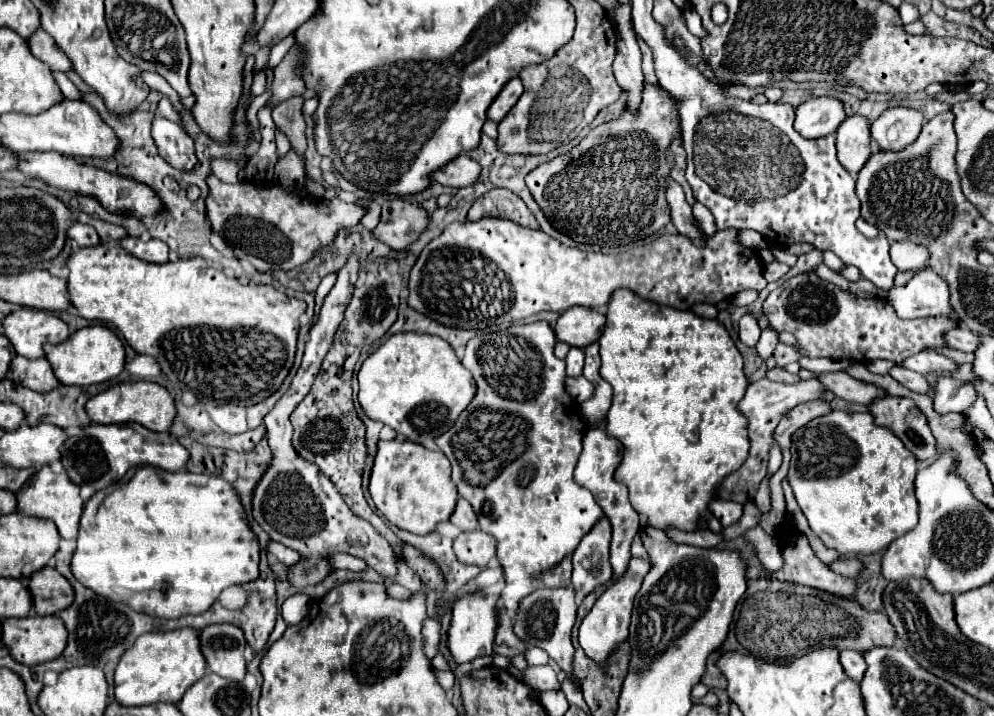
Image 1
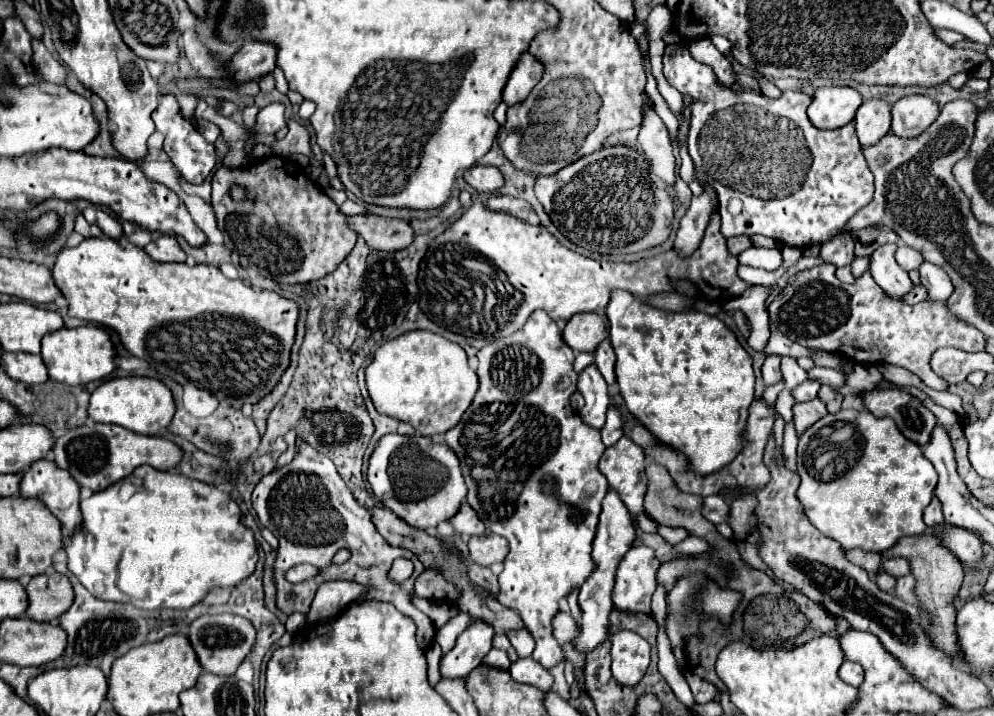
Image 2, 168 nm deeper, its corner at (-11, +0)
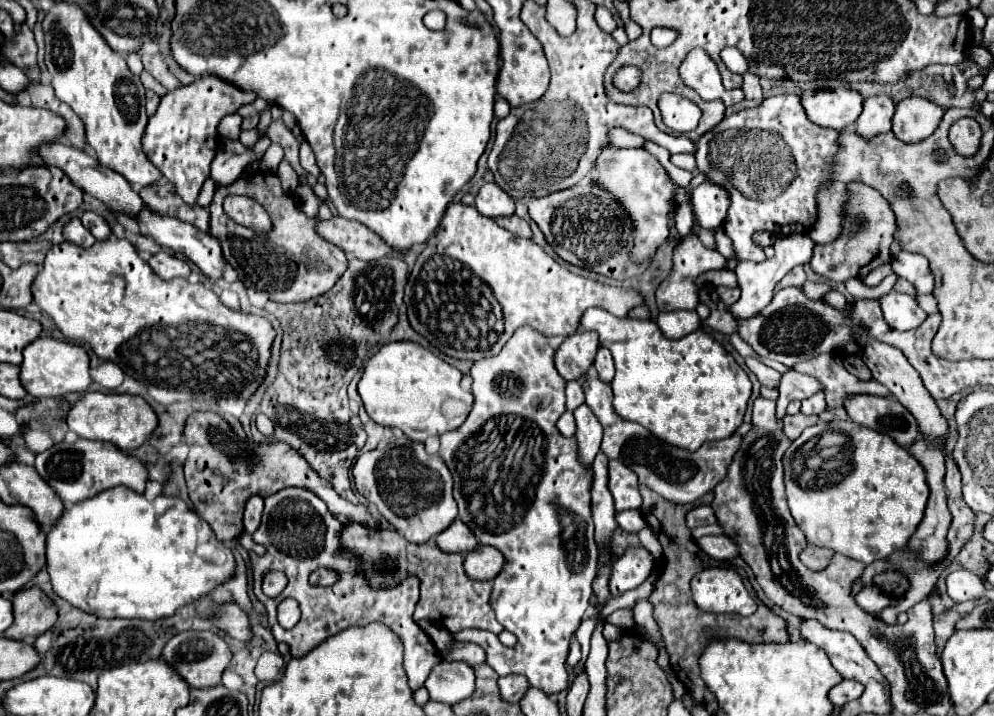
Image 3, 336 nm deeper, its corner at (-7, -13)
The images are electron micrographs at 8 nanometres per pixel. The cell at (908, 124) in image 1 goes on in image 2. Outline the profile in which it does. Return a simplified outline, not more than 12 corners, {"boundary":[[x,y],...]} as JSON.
{"boundary":[[911,94],[893,104],[893,134],[913,138],[935,122],[939,106]]}

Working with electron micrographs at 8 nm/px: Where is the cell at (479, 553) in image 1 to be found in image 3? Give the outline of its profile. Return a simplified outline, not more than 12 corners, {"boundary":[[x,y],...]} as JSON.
{"boundary":[[479,545],[465,555],[465,573],[491,581],[503,567],[495,547]]}

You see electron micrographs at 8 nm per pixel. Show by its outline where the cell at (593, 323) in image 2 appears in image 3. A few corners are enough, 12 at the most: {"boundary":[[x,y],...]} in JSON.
{"boundary":[[577,331],[555,351],[565,381],[593,365],[597,331]]}

